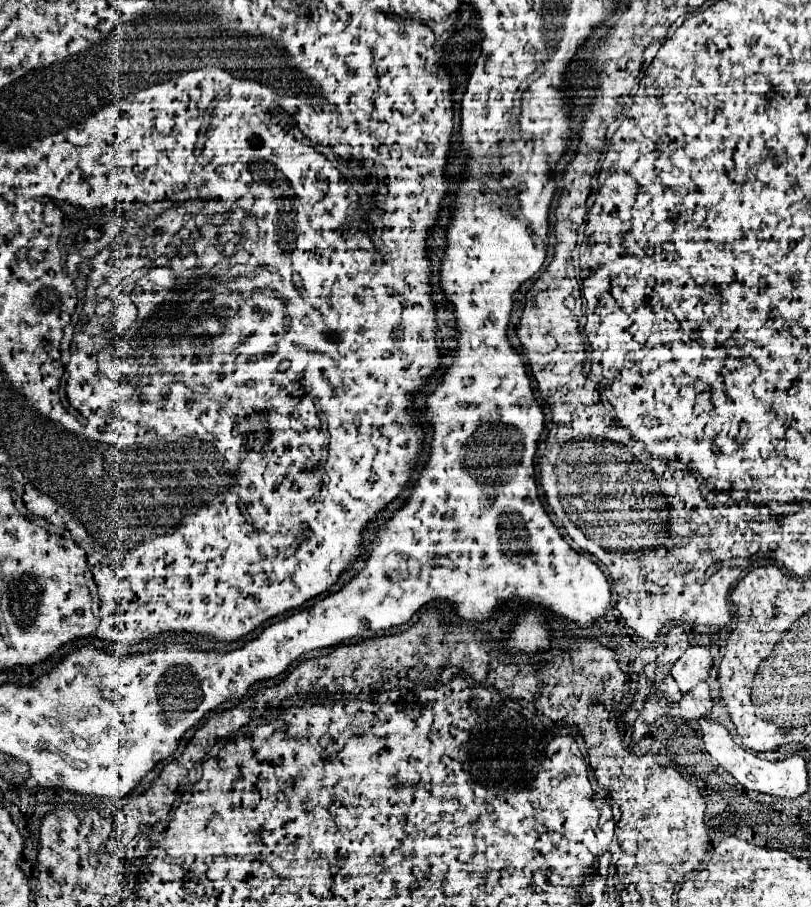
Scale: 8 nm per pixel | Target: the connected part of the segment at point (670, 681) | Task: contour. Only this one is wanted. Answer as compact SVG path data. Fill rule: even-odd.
M670 675L663 680L663 696L667 698L669 703L676 703L682 698L677 683Z

